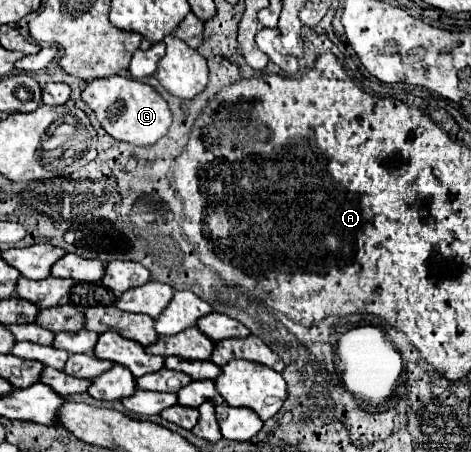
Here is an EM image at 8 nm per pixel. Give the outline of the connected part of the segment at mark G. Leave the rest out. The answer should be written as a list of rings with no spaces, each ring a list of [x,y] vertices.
[[[124,76],[96,78],[86,84],[82,98],[96,112],[98,120],[102,122],[102,128],[108,130],[112,138],[130,142],[134,146],[154,144],[168,132],[172,124],[172,112],[166,100],[152,86],[142,84],[138,80],[130,80]]]

